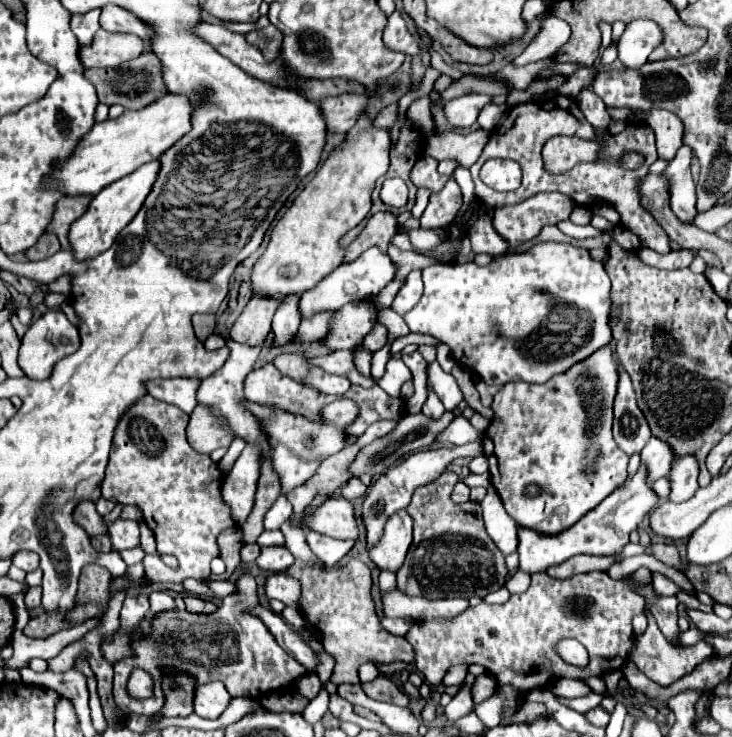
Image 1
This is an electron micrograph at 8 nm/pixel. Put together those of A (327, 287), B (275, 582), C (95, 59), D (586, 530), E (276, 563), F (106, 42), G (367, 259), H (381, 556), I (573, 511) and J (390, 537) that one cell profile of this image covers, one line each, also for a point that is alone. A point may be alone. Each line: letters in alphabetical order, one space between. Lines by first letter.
A G
B
C F
D
E
H J
I

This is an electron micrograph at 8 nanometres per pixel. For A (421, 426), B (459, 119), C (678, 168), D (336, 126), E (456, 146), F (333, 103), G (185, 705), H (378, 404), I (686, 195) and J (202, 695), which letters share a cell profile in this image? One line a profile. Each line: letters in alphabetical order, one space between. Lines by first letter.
A
B
C I
D F
E
G
H
J

